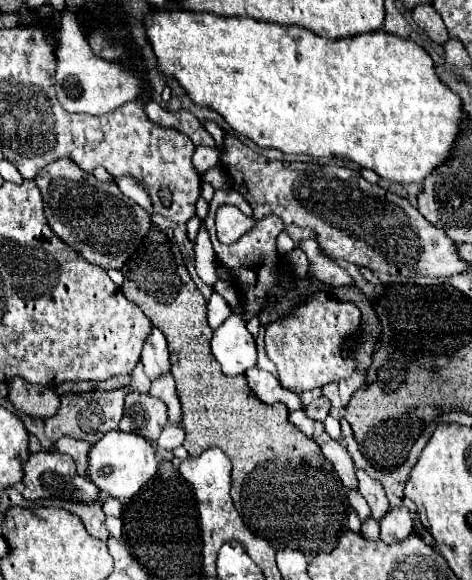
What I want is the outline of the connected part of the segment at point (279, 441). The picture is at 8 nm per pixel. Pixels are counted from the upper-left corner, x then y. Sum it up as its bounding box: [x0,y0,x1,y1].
[122,229,348,555]

